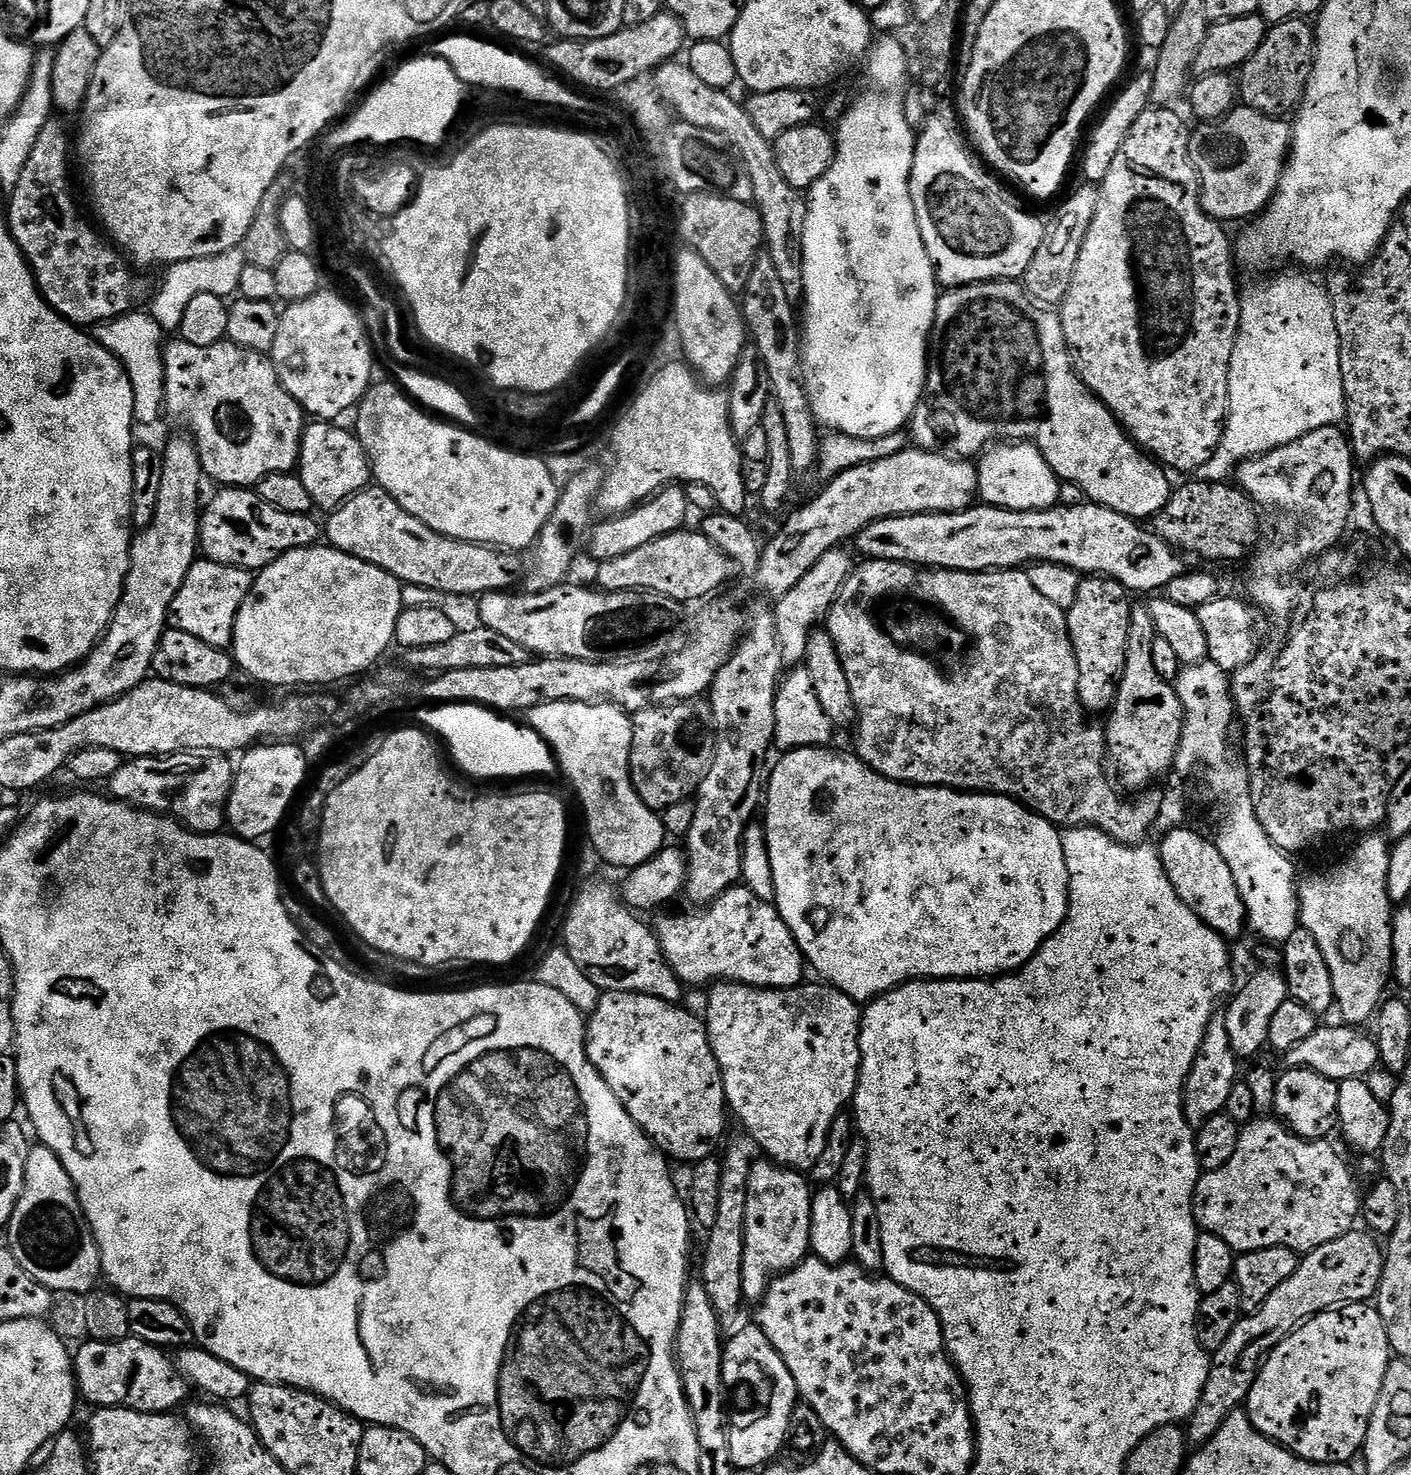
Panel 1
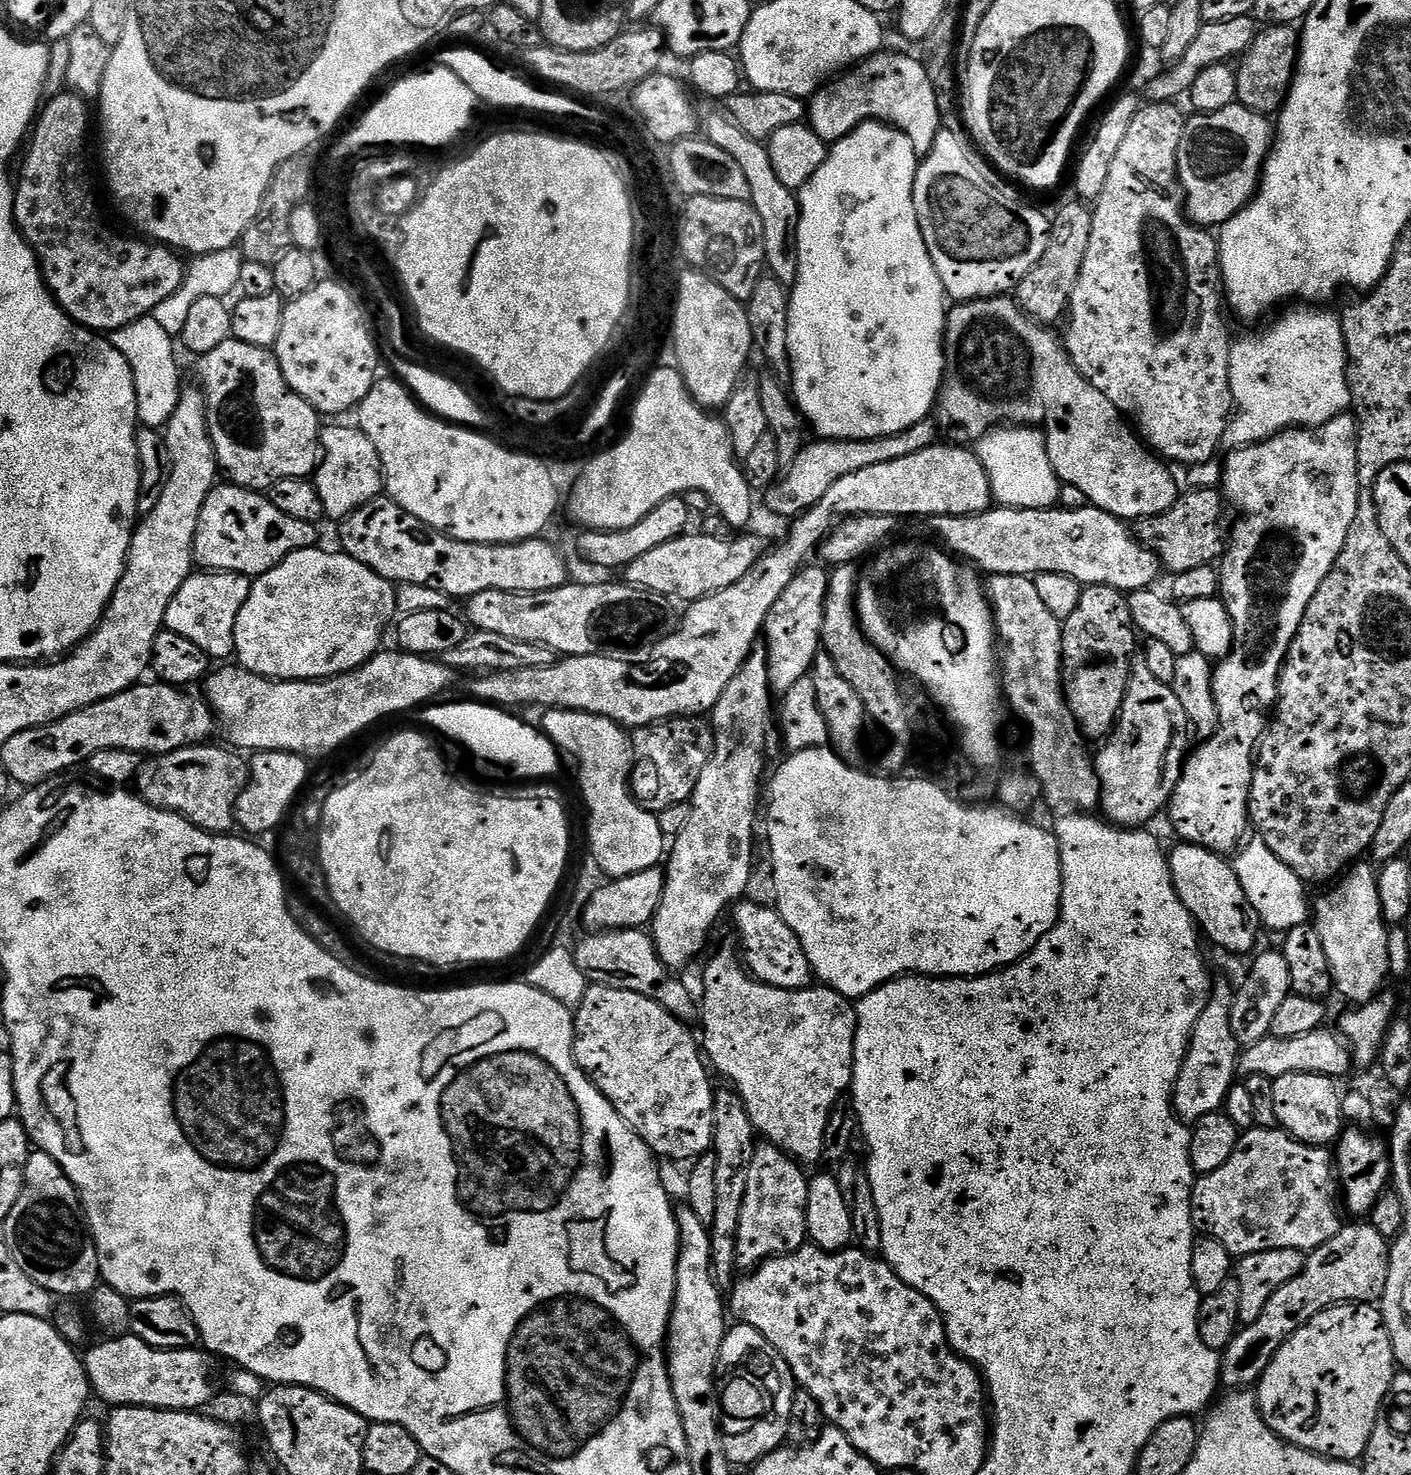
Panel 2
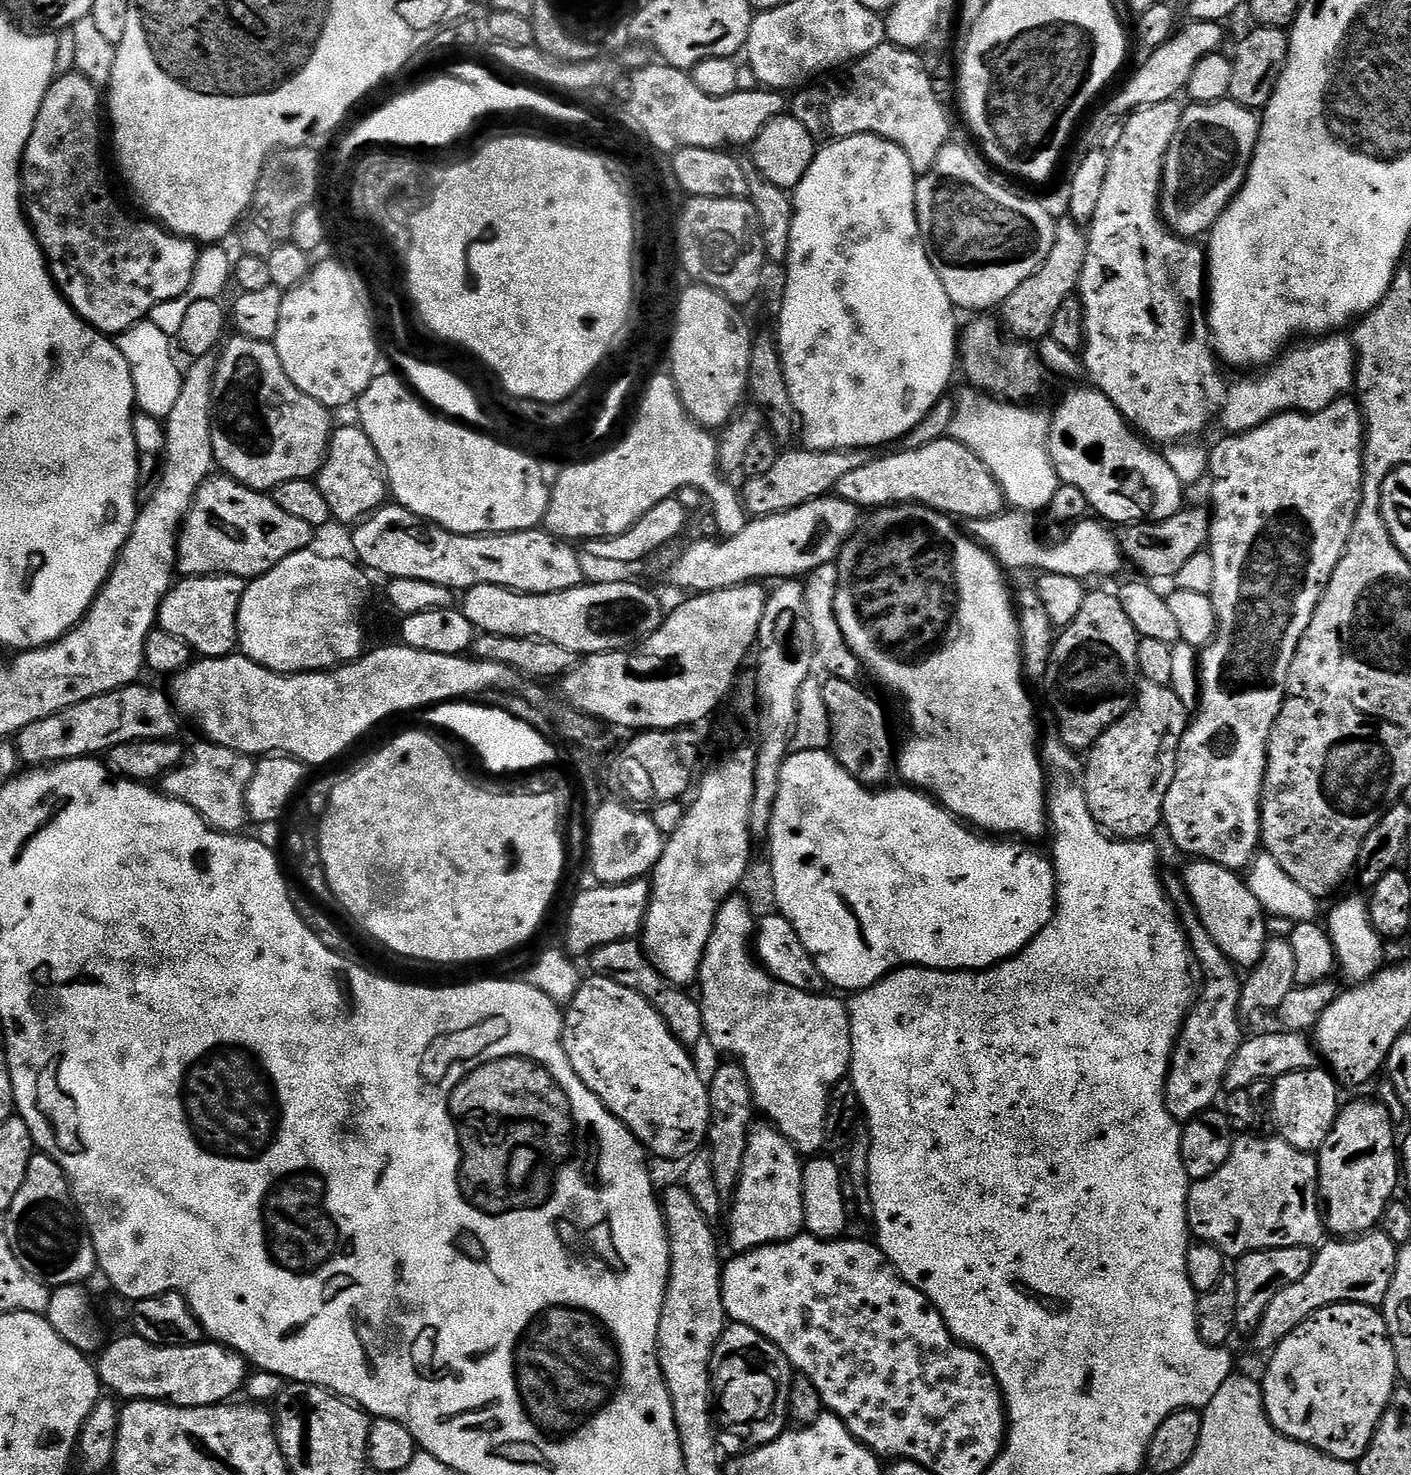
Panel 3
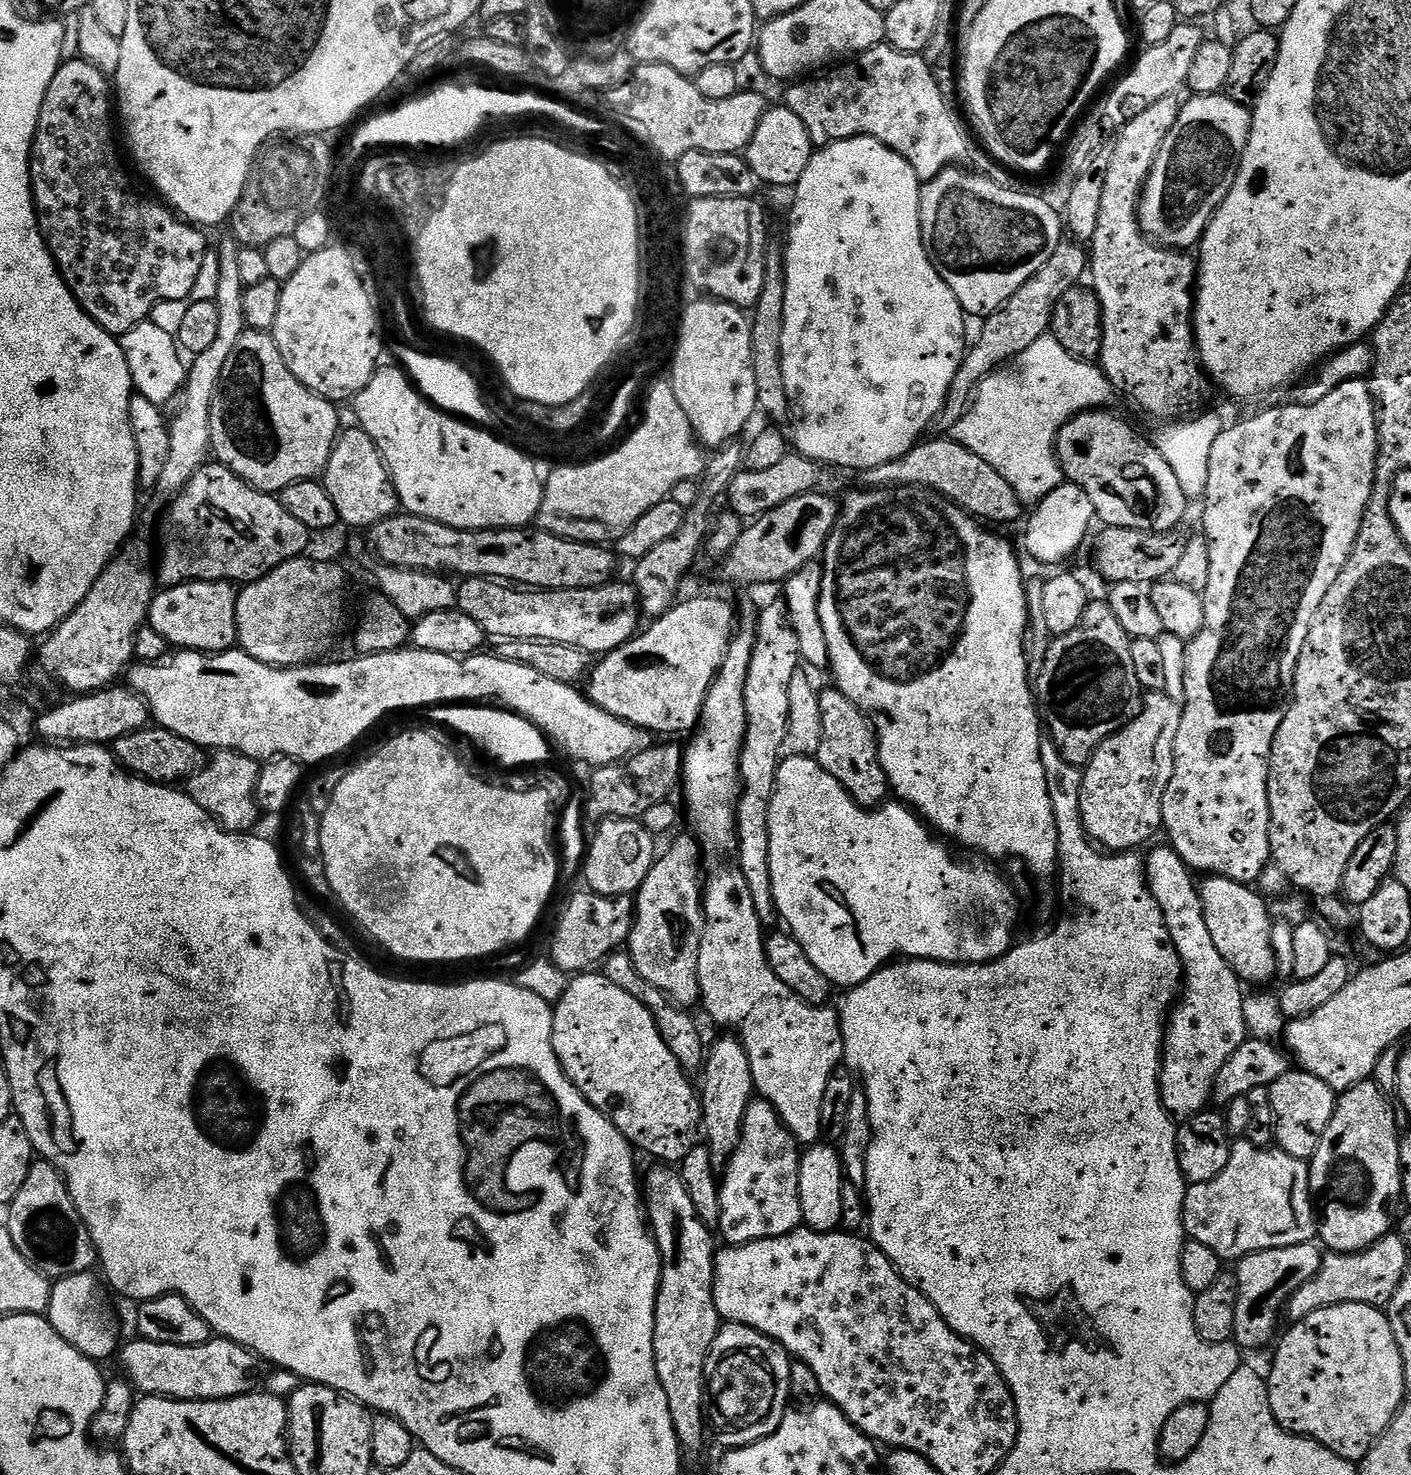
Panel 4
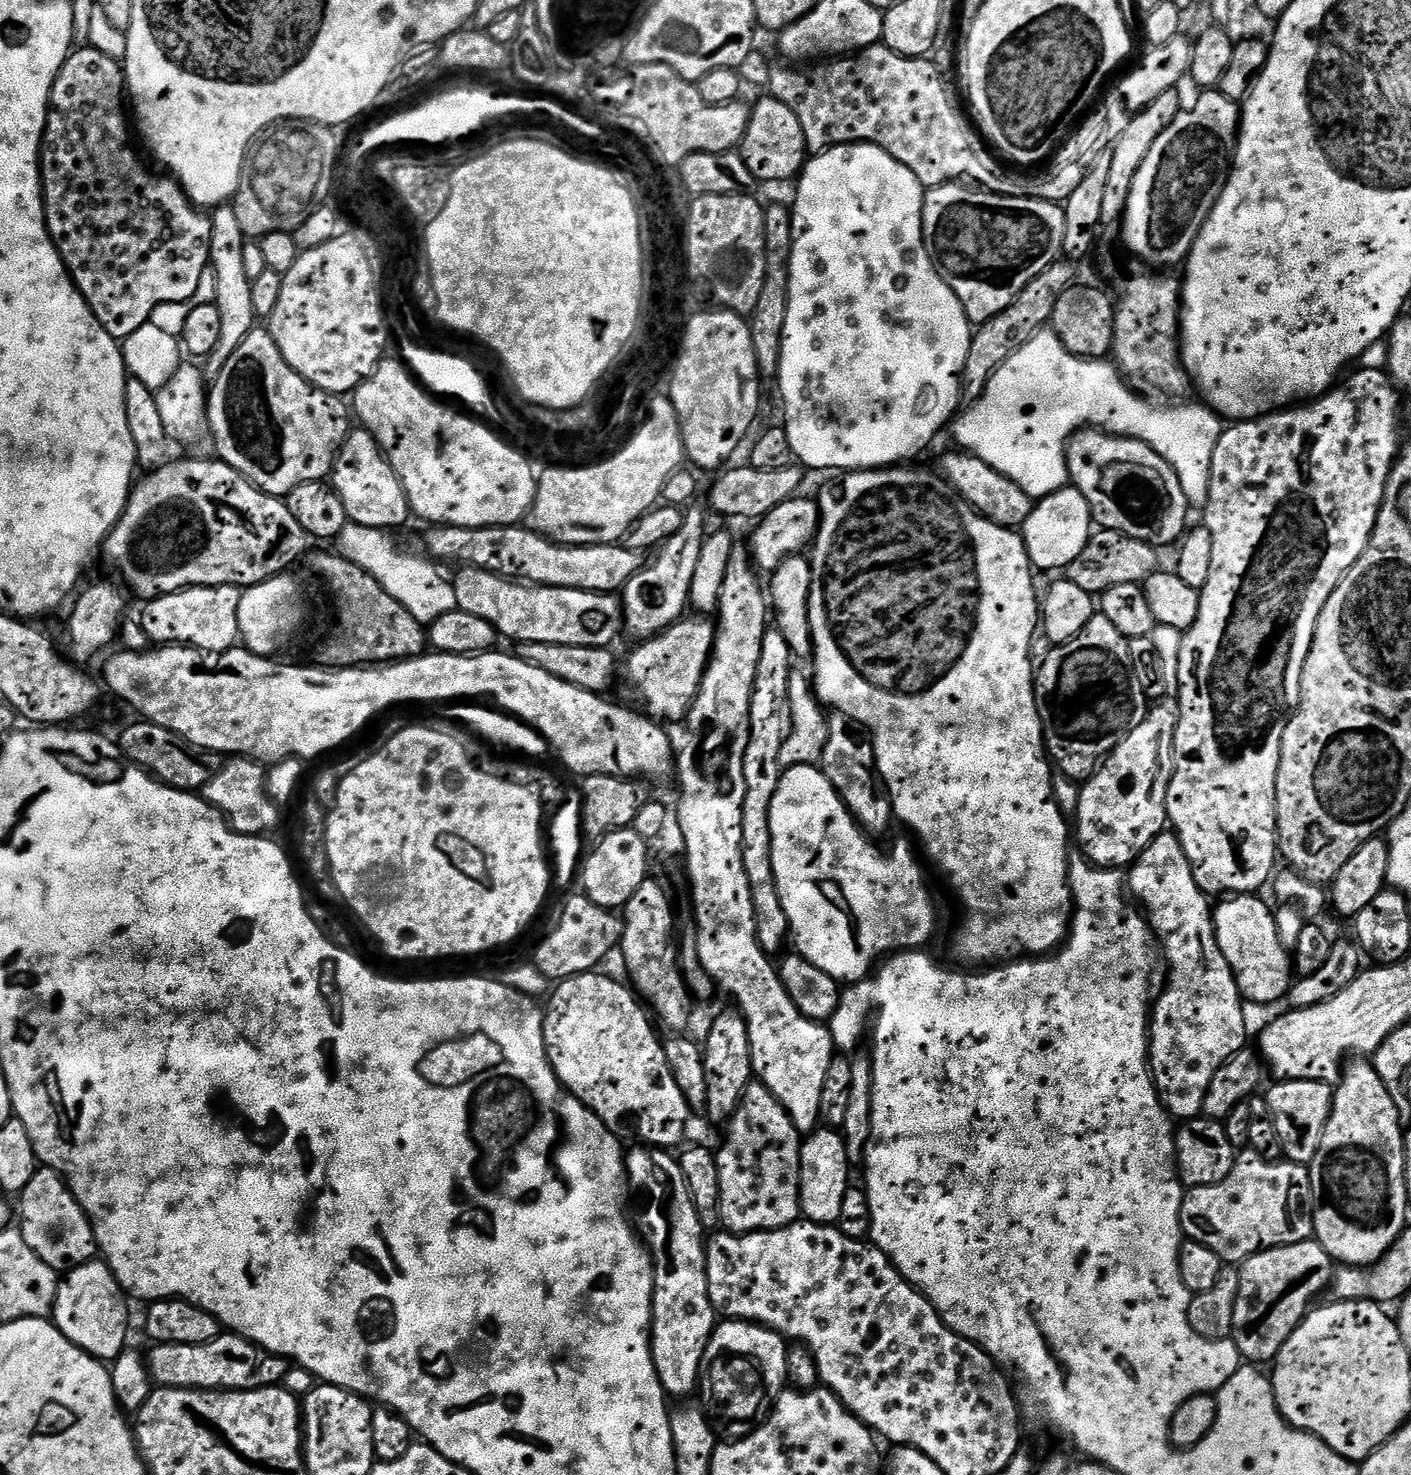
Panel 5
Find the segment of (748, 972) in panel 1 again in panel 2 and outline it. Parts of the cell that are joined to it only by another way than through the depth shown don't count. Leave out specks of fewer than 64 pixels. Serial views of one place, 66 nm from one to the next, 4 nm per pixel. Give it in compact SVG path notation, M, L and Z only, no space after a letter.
M764 904L735 905L736 928L740 931L740 944L744 947L742 960L747 971L775 988L806 988L813 983L814 973L806 958L806 950L802 950L802 942L794 930L780 917L775 907L767 908Z

